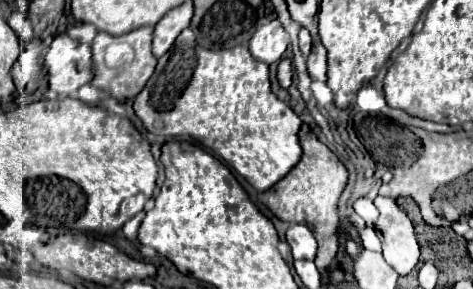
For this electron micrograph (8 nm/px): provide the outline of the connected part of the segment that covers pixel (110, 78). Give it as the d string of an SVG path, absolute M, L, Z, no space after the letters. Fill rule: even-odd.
M140 27L140 29L134 29L122 37L112 37L108 33L98 33L94 43L92 43L92 53L94 53L94 79L92 79L92 85L98 87L98 89L104 89L108 91L114 99L118 101L124 101L124 99L134 99L142 87L146 85L146 81L150 79L150 75L154 73L154 67L156 67L156 57L152 55L152 27ZM112 41L126 41L134 47L136 51L136 57L132 63L124 65L124 67L116 67L116 69L110 69L104 65L104 49L112 43Z

